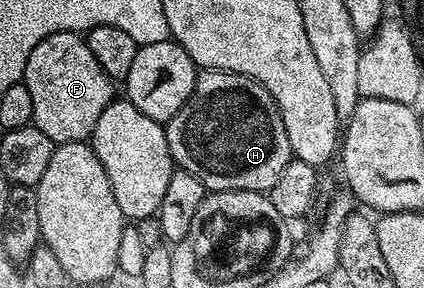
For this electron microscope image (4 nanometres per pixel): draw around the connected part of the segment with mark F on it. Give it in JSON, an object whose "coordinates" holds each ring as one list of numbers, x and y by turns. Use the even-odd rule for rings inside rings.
{"coordinates":[[59,32,50,34,30,50,30,58,26,62,26,70,22,83,30,90,30,98,34,102,32,124,52,140,53,145,69,144,71,140,87,141,94,130,94,122,98,122,98,114,114,99,114,81,111,76,98,66,98,58,90,54,87,39,79,32]]}

